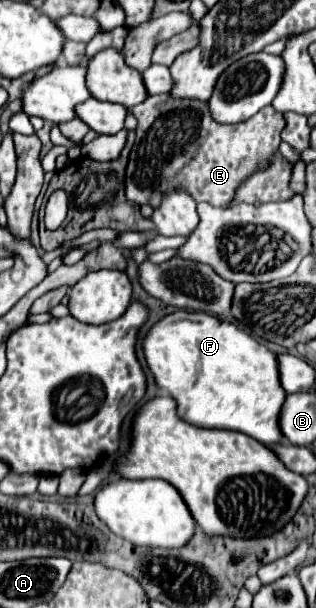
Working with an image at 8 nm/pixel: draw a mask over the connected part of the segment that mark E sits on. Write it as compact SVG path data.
M168 93L148 97L148 99L142 101L140 105L136 105L136 107L132 109L132 113L134 113L138 125L136 125L136 141L134 141L134 145L132 145L132 151L130 151L130 157L128 157L128 165L126 165L126 197L128 197L130 201L138 203L138 205L150 203L150 205L154 205L154 207L160 203L162 195L166 195L166 193L172 191L172 189L186 189L186 191L194 197L196 203L206 201L206 203L210 203L210 205L214 205L214 207L226 207L226 205L230 205L232 199L234 199L236 189L240 187L240 183L242 183L244 179L248 179L252 173L256 173L258 169L264 169L264 167L268 165L268 159L274 155L274 151L276 151L278 145L280 145L280 133L282 133L282 129L284 129L284 125L286 125L286 123L284 123L284 117L282 117L280 113L276 113L276 109L270 107L270 105L264 107L264 109L260 109L260 113L256 113L254 117L250 117L250 119L244 121L244 123L220 125L220 123L216 123L216 121L210 117L208 103L206 103L206 101L176 101L176 99L172 99Z

